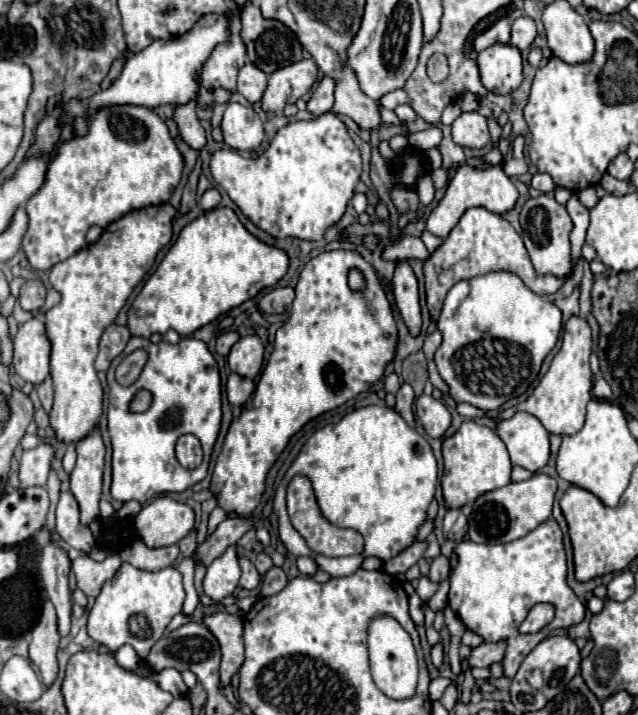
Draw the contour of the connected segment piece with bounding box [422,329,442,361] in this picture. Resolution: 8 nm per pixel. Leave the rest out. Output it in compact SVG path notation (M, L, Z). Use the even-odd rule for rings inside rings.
M436 329L436 331L432 331L432 333L426 337L422 351L424 351L424 355L426 355L426 359L428 359L428 361L432 361L432 359L434 359L434 353L436 353L436 349L438 349L438 345L440 345L440 343L442 343L442 335L440 335L440 331L438 331L438 329Z

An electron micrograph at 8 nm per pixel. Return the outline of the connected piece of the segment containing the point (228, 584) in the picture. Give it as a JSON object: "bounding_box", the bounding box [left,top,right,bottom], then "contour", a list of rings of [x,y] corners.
{"bounding_box":[204,547,240,603],"contour":[[[228,547],[218,559],[214,559],[208,565],[206,577],[204,577],[204,593],[220,603],[224,597],[232,595],[238,587],[240,579],[240,565],[236,557],[236,547]]]}

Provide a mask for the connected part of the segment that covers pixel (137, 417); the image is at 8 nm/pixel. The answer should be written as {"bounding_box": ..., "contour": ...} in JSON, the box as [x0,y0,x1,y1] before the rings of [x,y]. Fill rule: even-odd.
{"bounding_box":[108,337,222,503],"contour":[[[130,337],[126,349],[112,361],[108,369],[110,407],[108,407],[108,431],[112,439],[112,497],[116,501],[136,499],[146,503],[160,493],[182,493],[206,477],[208,459],[216,443],[222,419],[222,395],[220,395],[220,373],[218,365],[208,351],[204,341],[194,337],[182,337],[178,345],[164,341],[150,343],[144,337]],[[144,347],[148,361],[142,375],[130,387],[122,387],[114,381],[114,369],[132,351]],[[138,391],[150,391],[150,409],[142,413],[130,413],[130,403]],[[184,433],[192,433],[200,439],[204,449],[204,461],[196,469],[184,469],[174,457],[176,439]]]}

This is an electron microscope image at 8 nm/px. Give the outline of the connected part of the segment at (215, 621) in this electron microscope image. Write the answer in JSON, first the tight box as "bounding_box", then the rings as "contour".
{"bounding_box":[202,611,244,687],"contour":[[[224,611],[206,615],[202,625],[206,625],[220,643],[222,663],[220,663],[220,687],[226,687],[232,675],[240,669],[244,661],[244,643],[242,643],[242,619]]]}

